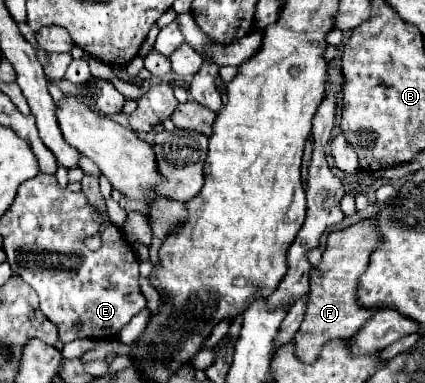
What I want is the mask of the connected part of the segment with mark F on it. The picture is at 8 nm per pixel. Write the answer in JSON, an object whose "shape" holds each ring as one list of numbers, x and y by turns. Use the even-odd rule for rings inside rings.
{"shape":[[366,218,350,228,330,232,322,262,310,274,310,302,306,308,304,322,296,332,296,352,298,352,296,356,302,362,312,364,320,356,324,344,338,338,352,338,376,314,378,308,358,306,360,302,356,294,358,294,360,276,368,268,372,250,380,244,382,244,382,236,372,218]]}

